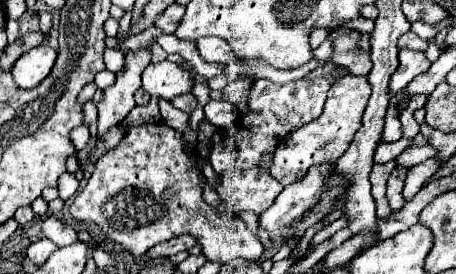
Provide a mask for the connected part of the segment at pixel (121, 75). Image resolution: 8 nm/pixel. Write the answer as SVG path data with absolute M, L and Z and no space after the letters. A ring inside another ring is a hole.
M134 49L126 53L124 67L116 73L114 85L104 89L104 97L98 103L98 137L110 127L120 125L124 117L136 107L134 93L140 89L140 73L150 63L148 49Z

